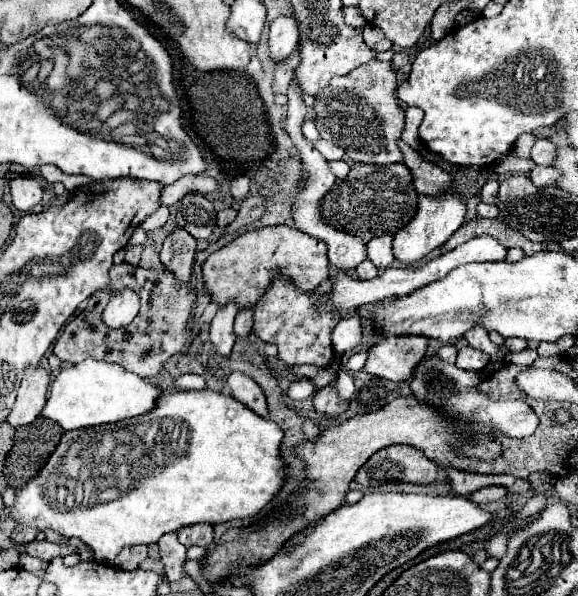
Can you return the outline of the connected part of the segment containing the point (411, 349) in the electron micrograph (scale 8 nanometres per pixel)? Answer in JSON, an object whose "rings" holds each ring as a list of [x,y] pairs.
{"rings":[[[424,336],[386,338],[370,348],[364,370],[392,382],[404,382],[426,356],[426,348],[428,338]]]}

